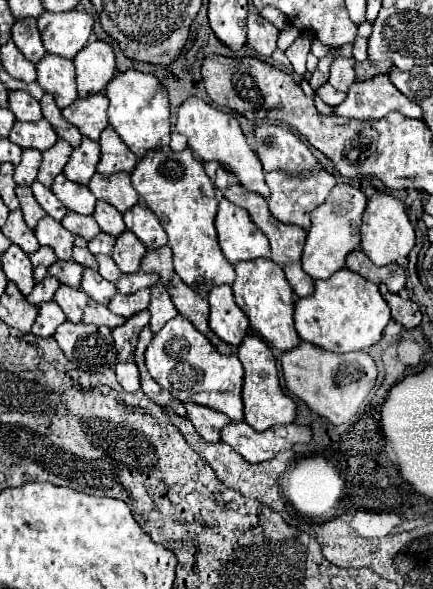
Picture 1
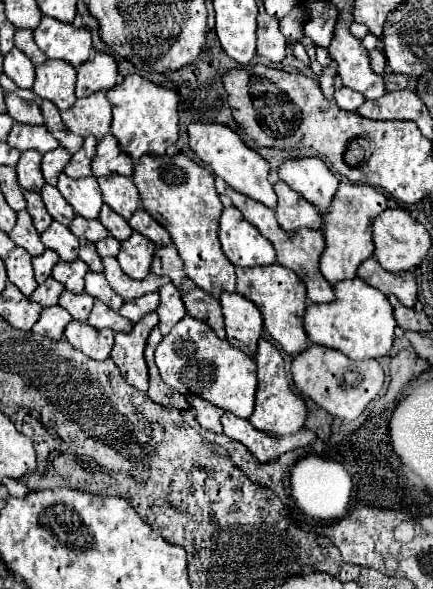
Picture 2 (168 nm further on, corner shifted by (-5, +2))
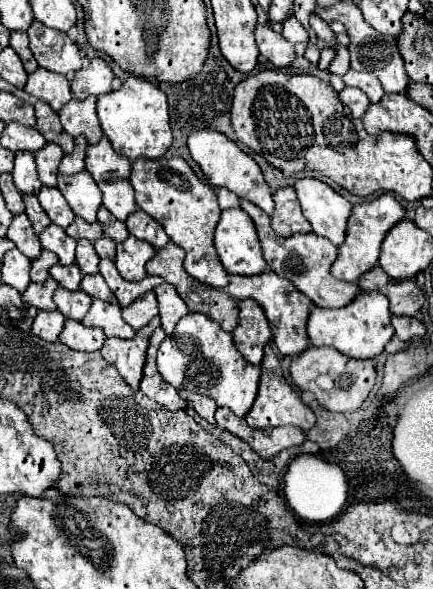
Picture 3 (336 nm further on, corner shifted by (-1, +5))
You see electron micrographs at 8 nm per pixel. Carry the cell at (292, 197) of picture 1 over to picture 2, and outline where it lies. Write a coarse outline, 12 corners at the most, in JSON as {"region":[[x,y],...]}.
{"region":[[283,180],[275,216],[283,230],[321,228],[321,218]]}

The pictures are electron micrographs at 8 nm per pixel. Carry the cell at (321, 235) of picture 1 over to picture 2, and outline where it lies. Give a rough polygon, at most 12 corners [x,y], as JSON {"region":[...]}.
{"region":[[339,184],[319,262],[331,284],[373,256],[377,188]]}

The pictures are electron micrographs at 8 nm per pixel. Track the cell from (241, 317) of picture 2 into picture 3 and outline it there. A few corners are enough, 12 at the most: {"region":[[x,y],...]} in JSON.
{"region":[[253,299],[237,303],[237,351],[253,365],[271,339],[265,313]]}

